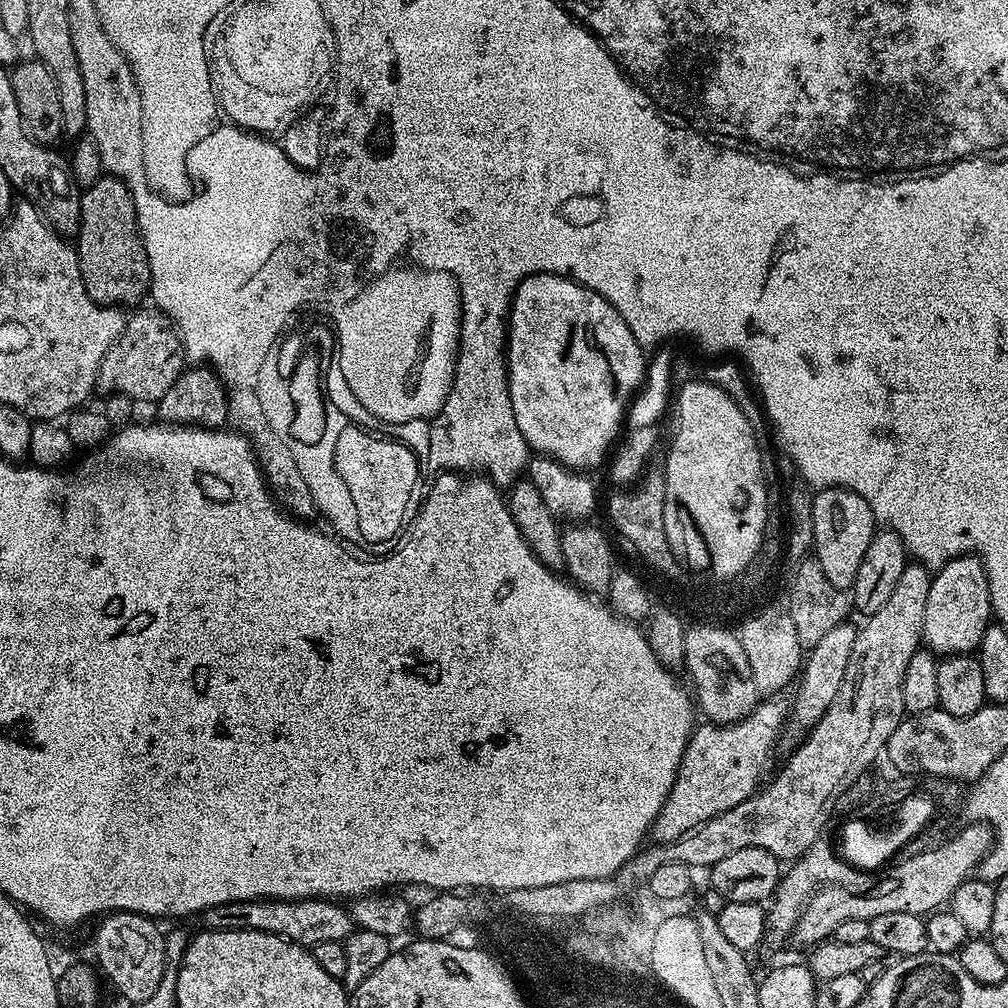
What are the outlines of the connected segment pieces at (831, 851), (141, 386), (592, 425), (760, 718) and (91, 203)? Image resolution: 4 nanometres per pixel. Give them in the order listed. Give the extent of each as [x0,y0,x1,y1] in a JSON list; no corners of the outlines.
[[763,836,876,948],[102,311,186,402],[506,272,646,470],[650,698,790,842],[78,178,152,306]]

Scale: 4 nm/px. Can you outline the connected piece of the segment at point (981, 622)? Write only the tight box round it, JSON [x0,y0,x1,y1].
[923,554,993,657]

